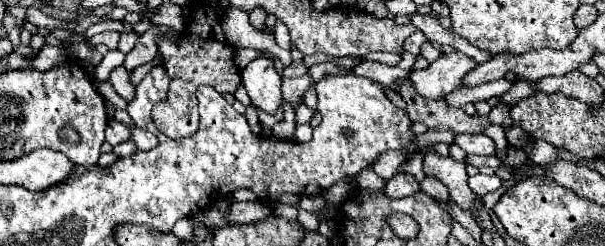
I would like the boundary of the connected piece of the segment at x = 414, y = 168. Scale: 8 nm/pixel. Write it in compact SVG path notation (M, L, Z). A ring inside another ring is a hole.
M417 151L415 157L403 167L403 171L411 173L417 181L421 181L421 177L425 177L425 173L423 173L423 159L425 159L425 155L421 151Z

